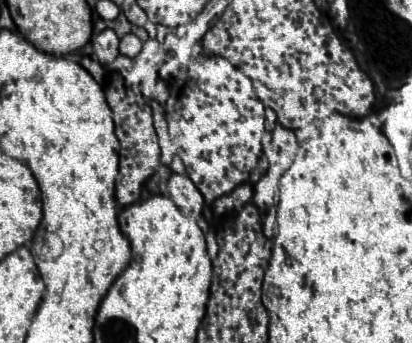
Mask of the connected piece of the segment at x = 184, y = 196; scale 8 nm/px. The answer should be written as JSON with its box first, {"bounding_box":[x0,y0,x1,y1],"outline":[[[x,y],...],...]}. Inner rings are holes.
{"bounding_box":[168,174,204,218],"outline":[[[172,174],[168,180],[168,192],[172,202],[186,214],[192,218],[200,218],[202,208],[204,208],[204,198],[200,194],[200,190],[192,184],[192,180],[188,176],[180,176],[180,174]]]}

